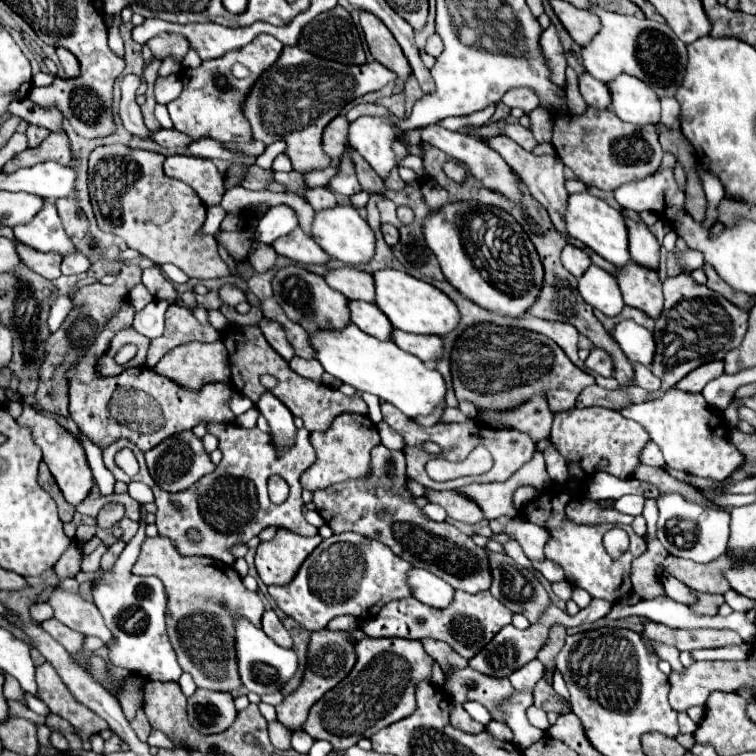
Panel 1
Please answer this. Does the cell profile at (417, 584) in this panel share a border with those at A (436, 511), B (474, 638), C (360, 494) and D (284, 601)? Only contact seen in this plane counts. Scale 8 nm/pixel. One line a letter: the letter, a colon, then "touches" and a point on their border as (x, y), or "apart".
A: apart
B: touches (431, 605)
C: touches (436, 575)
D: touches (408, 582)

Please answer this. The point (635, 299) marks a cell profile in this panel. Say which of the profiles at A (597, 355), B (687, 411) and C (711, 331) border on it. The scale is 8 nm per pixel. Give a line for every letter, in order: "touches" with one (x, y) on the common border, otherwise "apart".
A: apart
B: apart
C: touches (663, 302)

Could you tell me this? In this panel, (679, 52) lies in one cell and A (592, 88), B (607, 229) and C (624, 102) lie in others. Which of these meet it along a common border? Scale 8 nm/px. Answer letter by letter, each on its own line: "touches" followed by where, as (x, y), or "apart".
A: touches (596, 78)
B: apart
C: touches (638, 79)

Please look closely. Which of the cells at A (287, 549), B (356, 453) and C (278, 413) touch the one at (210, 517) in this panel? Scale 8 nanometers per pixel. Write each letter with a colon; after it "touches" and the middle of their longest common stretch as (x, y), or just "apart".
A: touches (298, 532)
B: touches (311, 463)
C: touches (274, 446)

